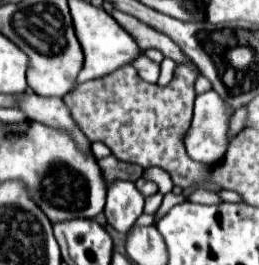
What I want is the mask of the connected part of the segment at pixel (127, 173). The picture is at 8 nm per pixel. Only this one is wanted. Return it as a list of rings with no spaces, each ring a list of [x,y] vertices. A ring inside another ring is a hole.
[[[109,155],[105,159],[99,159],[97,163],[101,167],[101,175],[103,175],[107,185],[109,185],[109,181],[117,181],[117,179],[131,179],[131,181],[135,181],[145,171],[141,165],[127,165],[127,163],[119,161],[113,155]]]

